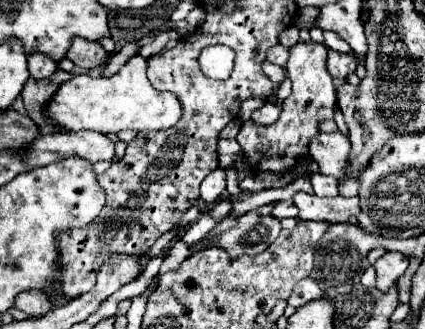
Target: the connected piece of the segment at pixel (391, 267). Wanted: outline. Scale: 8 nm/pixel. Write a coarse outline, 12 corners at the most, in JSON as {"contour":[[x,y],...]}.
{"contour":[[400,252],[376,260],[376,288],[388,292],[408,268]]}

